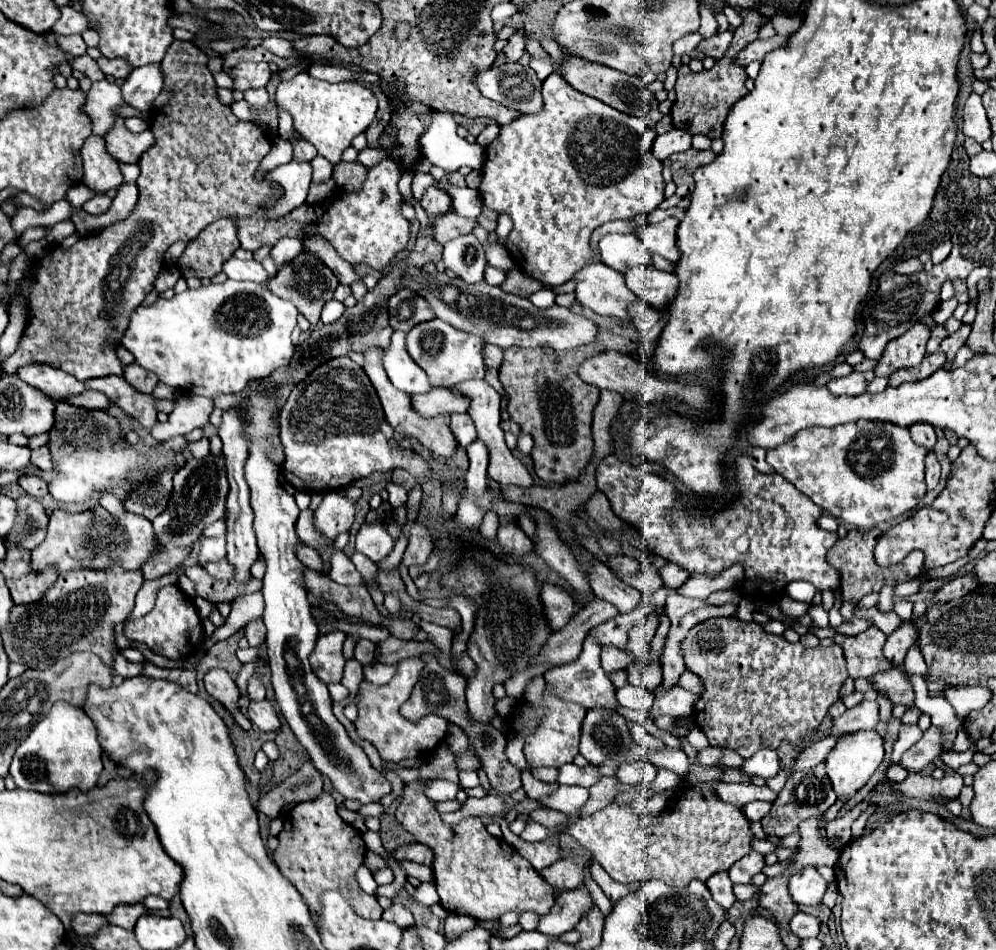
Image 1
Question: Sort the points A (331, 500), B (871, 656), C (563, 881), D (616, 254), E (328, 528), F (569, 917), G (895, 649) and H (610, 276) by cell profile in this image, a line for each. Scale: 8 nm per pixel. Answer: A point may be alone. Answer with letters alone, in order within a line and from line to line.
A E
B
C
D
F
G
H

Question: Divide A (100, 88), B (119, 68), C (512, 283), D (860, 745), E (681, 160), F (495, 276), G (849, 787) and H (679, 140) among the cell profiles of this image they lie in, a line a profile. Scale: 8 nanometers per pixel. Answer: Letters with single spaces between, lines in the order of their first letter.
A
B
C
D G
E
F
H

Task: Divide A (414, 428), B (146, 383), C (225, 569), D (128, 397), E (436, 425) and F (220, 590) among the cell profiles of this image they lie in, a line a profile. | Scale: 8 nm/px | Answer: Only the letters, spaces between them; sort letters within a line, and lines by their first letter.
A E
B
C
D
F

